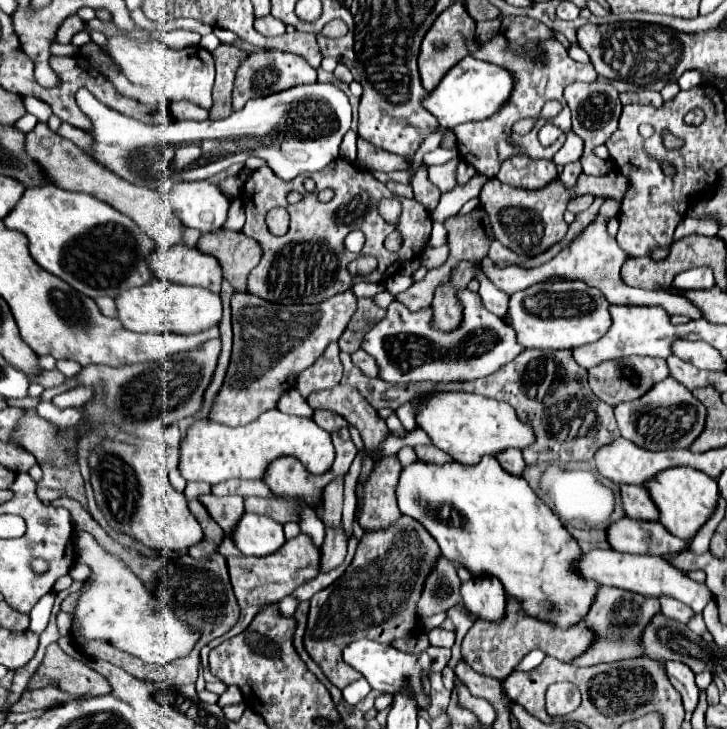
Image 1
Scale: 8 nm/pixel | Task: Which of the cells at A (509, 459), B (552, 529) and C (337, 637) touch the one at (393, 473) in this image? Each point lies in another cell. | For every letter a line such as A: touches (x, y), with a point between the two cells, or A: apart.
A: apart
B: touches (396, 491)
C: touches (383, 526)

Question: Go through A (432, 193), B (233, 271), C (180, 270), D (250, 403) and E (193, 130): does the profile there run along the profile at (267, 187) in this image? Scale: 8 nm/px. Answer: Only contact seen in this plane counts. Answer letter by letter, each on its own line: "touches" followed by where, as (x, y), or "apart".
A: touches (422, 205)
B: touches (260, 256)
C: apart
D: touches (297, 303)
E: touches (280, 177)

